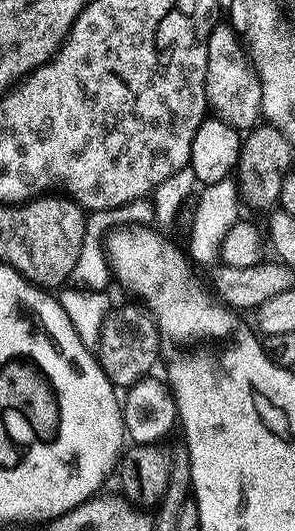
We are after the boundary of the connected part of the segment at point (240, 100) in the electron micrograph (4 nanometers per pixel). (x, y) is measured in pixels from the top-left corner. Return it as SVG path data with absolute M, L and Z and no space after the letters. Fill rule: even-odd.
M227 22L216 23L207 39L205 94L207 107L214 119L240 130L250 130L260 123L263 114L261 86L249 65L243 41Z

